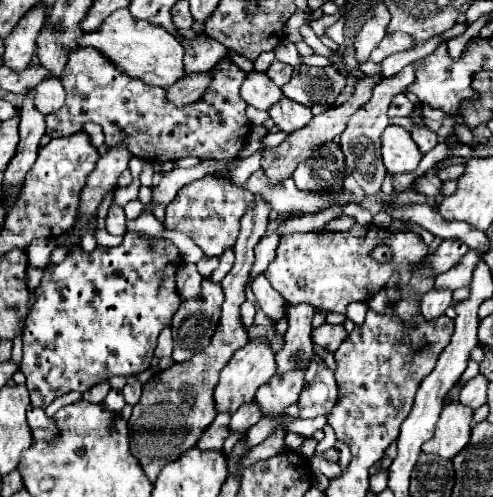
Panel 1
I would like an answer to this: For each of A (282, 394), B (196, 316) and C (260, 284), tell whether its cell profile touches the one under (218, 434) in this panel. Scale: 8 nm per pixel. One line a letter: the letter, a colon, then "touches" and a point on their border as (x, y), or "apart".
A: apart
B: apart
C: apart

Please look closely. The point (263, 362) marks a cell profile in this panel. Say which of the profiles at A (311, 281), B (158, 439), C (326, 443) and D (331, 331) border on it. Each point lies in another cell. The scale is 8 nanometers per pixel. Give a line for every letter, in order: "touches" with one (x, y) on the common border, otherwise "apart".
A: apart
B: touches (219, 374)
C: apart
D: apart

